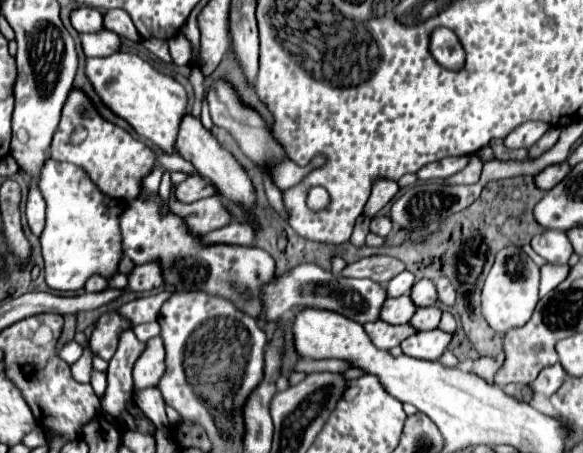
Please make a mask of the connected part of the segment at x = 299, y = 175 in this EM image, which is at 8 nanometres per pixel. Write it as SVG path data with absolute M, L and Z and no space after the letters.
M322 154L316 156L314 160L305 168L294 164L292 160L282 160L282 162L276 162L272 166L272 178L274 178L274 184L280 188L280 190L288 190L292 186L296 186L298 182L302 182L306 178L306 174L311 172L314 168L323 166L326 162L326 157Z

